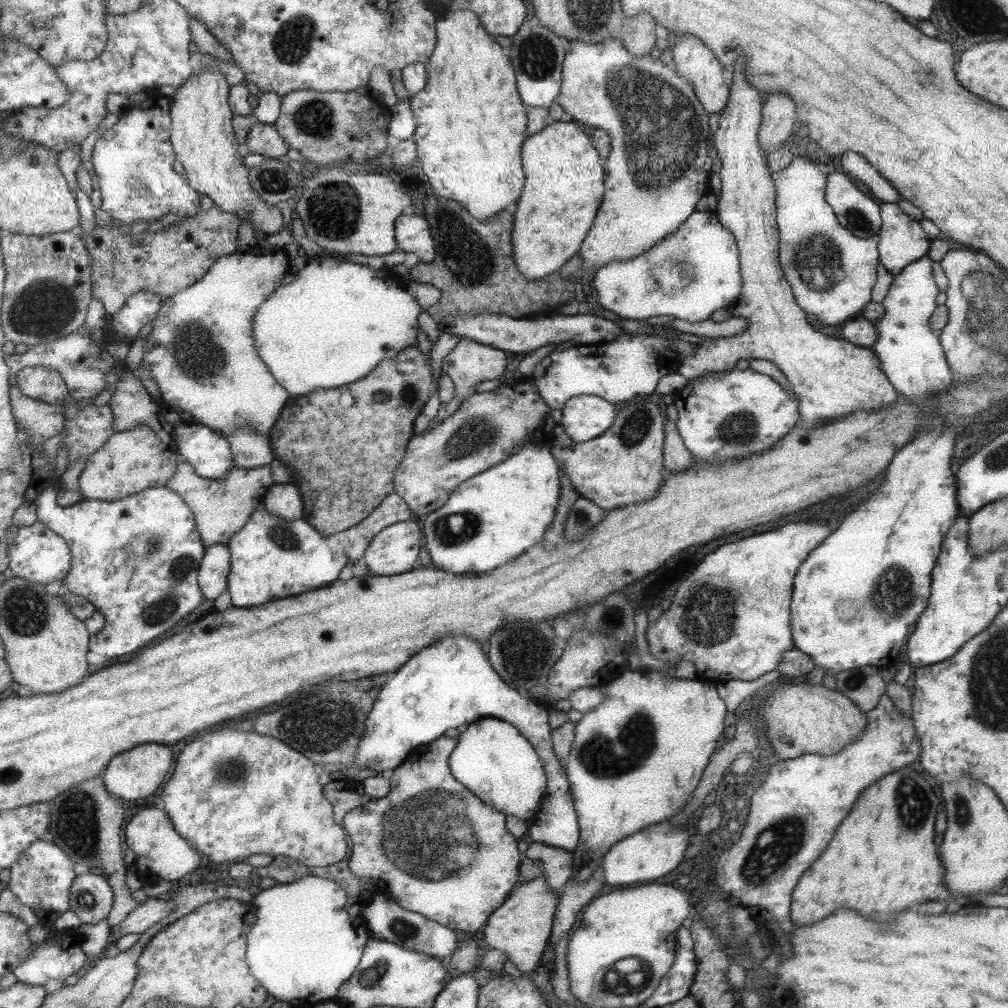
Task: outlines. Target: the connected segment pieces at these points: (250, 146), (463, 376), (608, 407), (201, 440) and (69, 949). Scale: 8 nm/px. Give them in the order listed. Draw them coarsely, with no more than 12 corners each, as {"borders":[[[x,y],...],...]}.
{"borders":[[[255,123],[245,153],[277,159],[290,146],[273,125]],[[460,337],[442,358],[455,397],[435,425],[451,416],[479,382],[504,372],[501,350]],[[581,395],[562,408],[560,424],[573,443],[602,436],[613,405]],[[179,420],[180,460],[203,478],[234,468],[230,443],[210,427]],[[78,929],[57,931],[14,970],[17,980],[65,986],[88,956]]]}

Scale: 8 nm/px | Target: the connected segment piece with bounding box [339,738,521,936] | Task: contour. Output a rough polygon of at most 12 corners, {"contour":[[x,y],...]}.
{"contour":[[411,750],[343,815],[348,867],[467,936],[517,882],[504,814]]}

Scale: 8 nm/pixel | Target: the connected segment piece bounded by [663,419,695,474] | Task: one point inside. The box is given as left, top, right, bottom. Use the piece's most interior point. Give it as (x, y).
(677, 458)

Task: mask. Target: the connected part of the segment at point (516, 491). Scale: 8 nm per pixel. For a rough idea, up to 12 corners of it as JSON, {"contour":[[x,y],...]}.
{"contour":[[550,445],[520,446],[425,516],[431,564],[487,572],[550,528]]}

